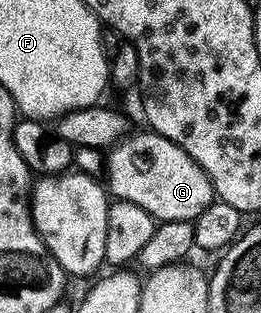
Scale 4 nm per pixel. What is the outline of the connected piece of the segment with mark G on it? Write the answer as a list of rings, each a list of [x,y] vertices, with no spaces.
[[[154,131],[147,133],[132,132],[130,135],[112,145],[105,153],[105,188],[112,198],[137,203],[137,207],[145,207],[156,222],[183,220],[194,222],[195,218],[216,200],[215,189],[211,186],[209,175],[191,158],[177,143],[165,139]]]

